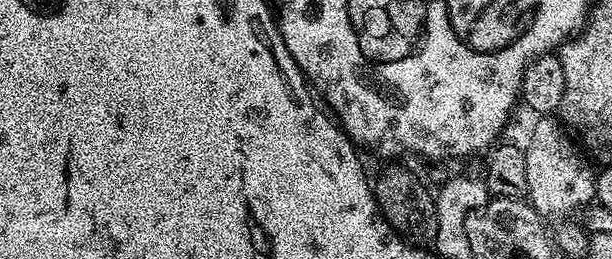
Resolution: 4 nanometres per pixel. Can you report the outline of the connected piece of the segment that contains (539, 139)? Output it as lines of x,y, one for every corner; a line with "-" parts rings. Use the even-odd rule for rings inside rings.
541,115
534,121
530,138
524,144
527,197
532,207
541,216
572,214
585,205
584,210
596,197
596,174
588,167
587,157
574,146
575,141
555,115

